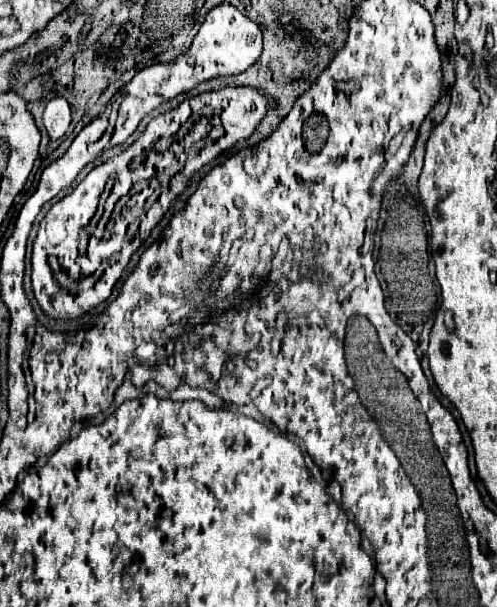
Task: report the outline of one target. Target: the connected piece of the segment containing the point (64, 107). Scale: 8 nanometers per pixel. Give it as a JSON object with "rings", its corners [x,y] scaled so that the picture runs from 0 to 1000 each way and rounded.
{"rings":[[[105,161],[89,181],[89,208],[105,231],[117,231],[133,221],[145,201],[141,171],[129,161]]]}

